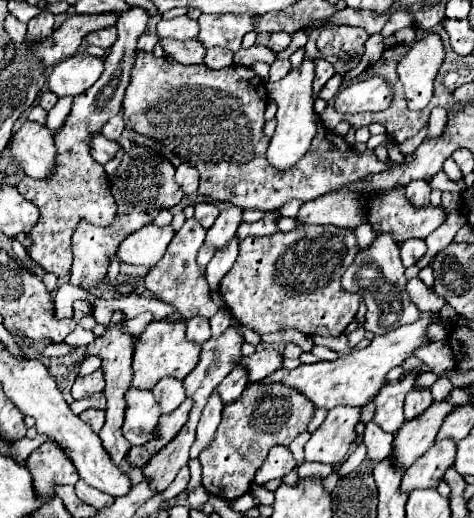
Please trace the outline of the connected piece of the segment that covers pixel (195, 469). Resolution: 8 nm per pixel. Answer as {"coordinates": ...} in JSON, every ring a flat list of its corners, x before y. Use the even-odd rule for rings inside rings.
{"coordinates":[[198,459,189,460,188,467,190,470,190,481,186,487,186,489,181,492,178,496,175,497,175,501,178,501,180,499,186,499,188,496,188,493,195,489,196,487,201,485,201,479,202,479,202,468,200,465,200,462]]}

